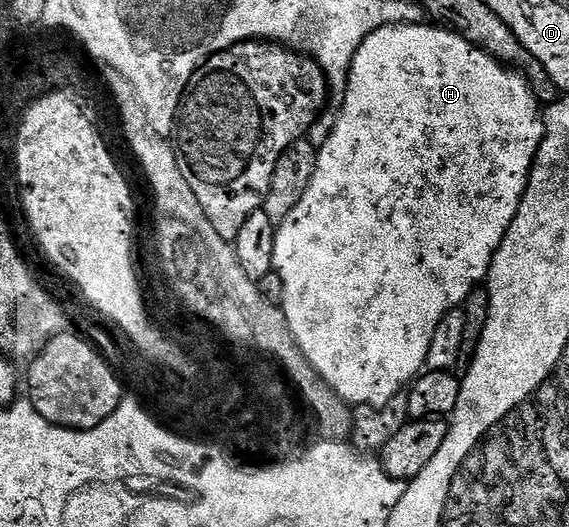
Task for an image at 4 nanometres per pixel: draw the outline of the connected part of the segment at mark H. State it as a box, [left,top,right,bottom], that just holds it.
[273,24,543,408]

